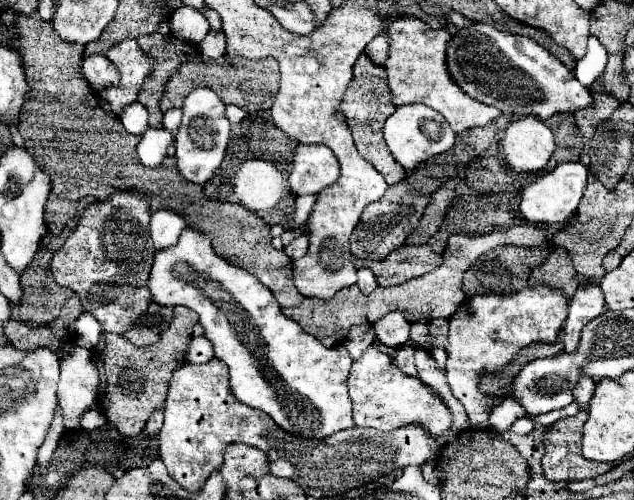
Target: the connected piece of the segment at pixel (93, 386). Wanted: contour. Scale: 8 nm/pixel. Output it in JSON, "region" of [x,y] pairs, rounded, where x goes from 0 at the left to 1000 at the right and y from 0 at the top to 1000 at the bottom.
{"region":[[[120,692],[95,712],[91,816],[104,860],[126,860],[126,840],[151,804],[158,748],[139,696]]]}

